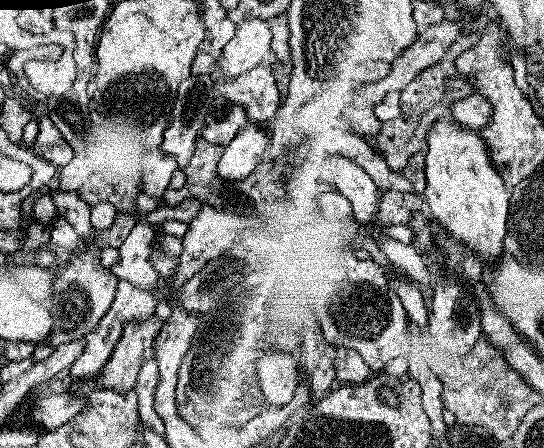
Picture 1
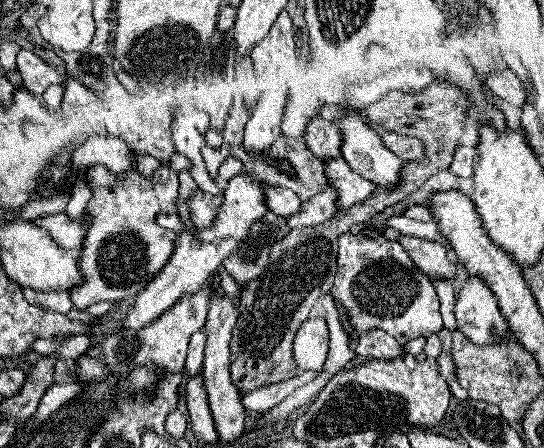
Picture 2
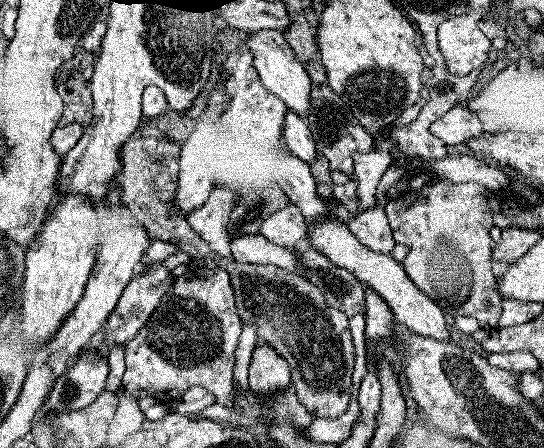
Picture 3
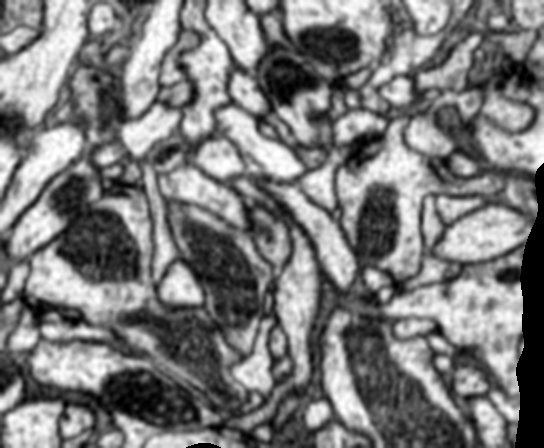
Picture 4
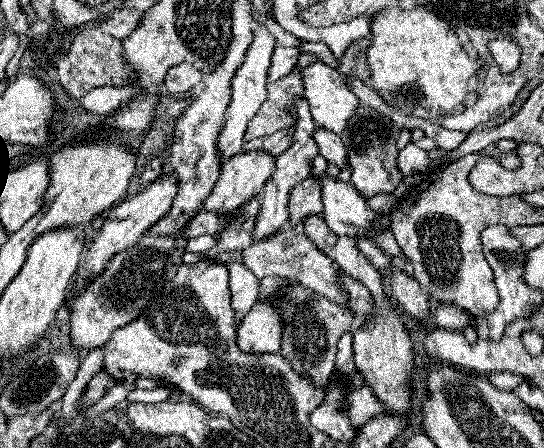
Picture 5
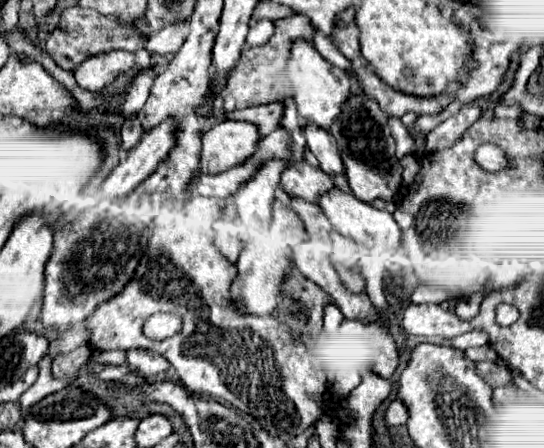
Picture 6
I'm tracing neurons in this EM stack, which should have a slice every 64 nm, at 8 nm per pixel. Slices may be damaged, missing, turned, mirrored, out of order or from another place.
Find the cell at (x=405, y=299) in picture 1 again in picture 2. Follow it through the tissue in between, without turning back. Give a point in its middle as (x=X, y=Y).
(x=444, y=289)

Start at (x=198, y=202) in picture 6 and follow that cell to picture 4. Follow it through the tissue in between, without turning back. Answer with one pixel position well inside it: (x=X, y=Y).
(x=112, y=172)

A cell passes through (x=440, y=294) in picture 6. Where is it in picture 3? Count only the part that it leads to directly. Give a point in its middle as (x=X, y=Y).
(x=467, y=325)

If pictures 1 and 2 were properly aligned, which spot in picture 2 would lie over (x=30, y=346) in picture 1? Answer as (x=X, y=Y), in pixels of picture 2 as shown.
(x=69, y=302)

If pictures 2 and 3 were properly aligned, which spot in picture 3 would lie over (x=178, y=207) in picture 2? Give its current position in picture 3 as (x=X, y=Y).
(x=393, y=232)

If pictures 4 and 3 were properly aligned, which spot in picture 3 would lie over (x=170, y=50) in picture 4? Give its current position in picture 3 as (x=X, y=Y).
(x=232, y=119)

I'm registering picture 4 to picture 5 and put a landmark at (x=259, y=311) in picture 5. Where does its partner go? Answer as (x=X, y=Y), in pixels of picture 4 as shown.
(x=181, y=250)

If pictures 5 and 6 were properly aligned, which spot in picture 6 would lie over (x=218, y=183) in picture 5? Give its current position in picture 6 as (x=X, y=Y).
(x=195, y=153)

